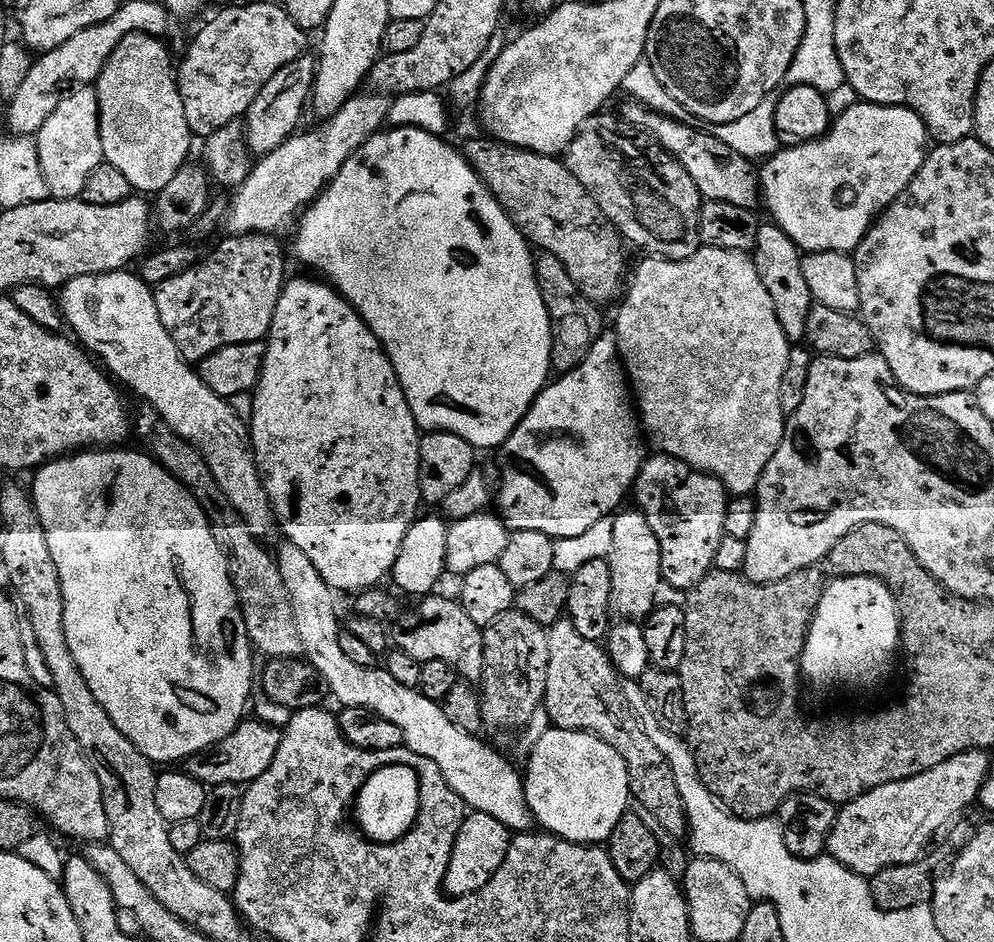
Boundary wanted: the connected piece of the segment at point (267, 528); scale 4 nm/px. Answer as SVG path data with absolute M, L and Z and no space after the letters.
M121 270L74 278L64 285L58 299L64 310L67 327L69 329L72 327L71 335L125 389L128 387L130 391L137 392L148 403L145 405L155 412L172 431L177 432L187 444L200 451L206 466L210 466L210 474L214 474L214 482L222 486L222 494L230 498L230 506L238 510L240 519L250 530L250 534L254 534L257 538L265 538L264 536L271 534L272 528L274 532L272 503L268 501L268 495L256 465L256 455L252 453L249 425L239 420L238 414L225 397L214 394L214 390L210 390L210 386L202 382L199 371L180 353L174 338L170 338L166 326L162 326L162 318L158 318L155 291L140 279L135 271Z

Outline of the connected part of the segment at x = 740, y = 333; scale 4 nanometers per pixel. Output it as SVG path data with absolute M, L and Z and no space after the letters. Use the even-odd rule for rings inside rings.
M705 246L699 248L695 254L685 260L644 258L644 261L636 268L636 277L633 280L631 277L626 288L627 292L628 297L625 298L624 305L621 306L620 313L616 316L614 331L620 359L630 381L630 388L634 393L639 415L642 417L642 428L646 433L647 443L653 444L656 447L653 449L657 453L678 458L692 468L705 472L706 475L720 481L724 486L724 491L733 497L751 497L760 484L760 479L770 458L774 458L784 437L786 411L784 412L784 404L780 401L780 395L784 392L784 375L788 372L788 348L790 348L790 342L782 330L782 322L778 322L778 314L774 314L774 302L770 299L766 286L762 286L762 278L758 278L755 259L747 252Z

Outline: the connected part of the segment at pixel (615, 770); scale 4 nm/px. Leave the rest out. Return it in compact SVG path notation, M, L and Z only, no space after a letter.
M548 728L536 739L536 746L529 755L528 768L524 770L524 796L533 819L542 824L547 833L575 844L598 846L607 843L614 828L629 811L631 792L629 771L622 756L609 743L602 742L595 733L566 731L561 728Z

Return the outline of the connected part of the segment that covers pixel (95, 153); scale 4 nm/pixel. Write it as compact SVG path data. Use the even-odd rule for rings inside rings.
M76 86L67 95L60 99L58 110L46 118L42 130L34 137L48 195L54 200L83 197L90 174L94 174L94 170L105 163L100 137L100 99L96 97L95 87ZM68 156L72 156L72 164Z

